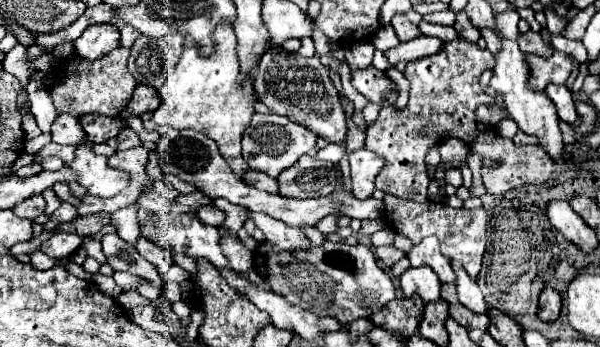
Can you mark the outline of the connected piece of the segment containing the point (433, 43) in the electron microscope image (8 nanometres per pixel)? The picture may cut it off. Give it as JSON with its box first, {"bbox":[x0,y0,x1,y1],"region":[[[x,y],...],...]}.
{"bbox":[386,36,444,66],"region":[[[420,36],[420,38],[414,38],[406,44],[400,44],[392,50],[388,50],[386,58],[388,58],[388,62],[392,62],[396,66],[398,60],[412,62],[412,60],[418,60],[418,58],[424,58],[424,56],[432,56],[434,52],[440,52],[442,48],[444,48],[444,42],[440,38]]]}

